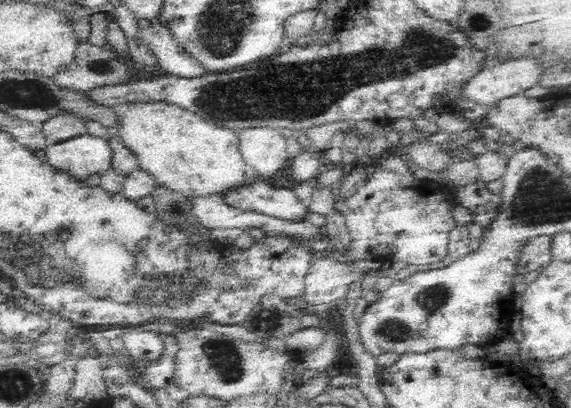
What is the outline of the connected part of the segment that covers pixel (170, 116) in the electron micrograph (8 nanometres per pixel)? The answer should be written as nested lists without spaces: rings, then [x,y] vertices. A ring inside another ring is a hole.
[[[128,104],[120,129],[116,134],[123,140],[138,159],[139,168],[148,171],[158,185],[177,191],[186,197],[208,197],[224,200],[228,191],[258,183],[262,177],[247,164],[240,152],[239,131],[216,126],[196,115],[196,113],[169,104]]]

